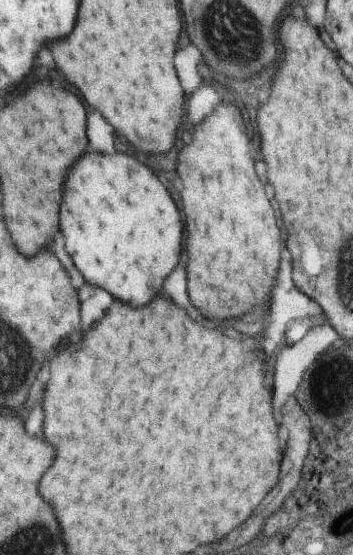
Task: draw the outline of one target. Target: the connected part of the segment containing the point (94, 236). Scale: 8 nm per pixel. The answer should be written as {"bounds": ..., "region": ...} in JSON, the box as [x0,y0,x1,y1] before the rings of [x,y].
{"bounds":[61,154,183,308],"region":[[[87,154],[81,158],[81,162],[77,162],[77,166],[73,166],[73,170],[69,172],[69,182],[65,182],[61,232],[67,252],[85,280],[107,290],[117,300],[129,302],[137,308],[153,302],[153,298],[163,288],[165,278],[181,262],[183,222],[175,202],[147,166],[125,154]]]}

